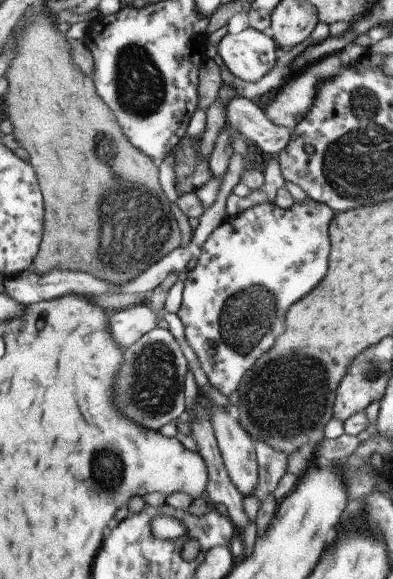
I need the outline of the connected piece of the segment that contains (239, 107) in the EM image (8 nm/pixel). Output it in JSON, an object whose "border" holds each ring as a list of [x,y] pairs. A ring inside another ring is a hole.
{"border":[[[233,96],[224,105],[226,125],[242,135],[262,153],[279,153],[289,141],[291,129],[271,123],[261,109],[243,96]]]}

